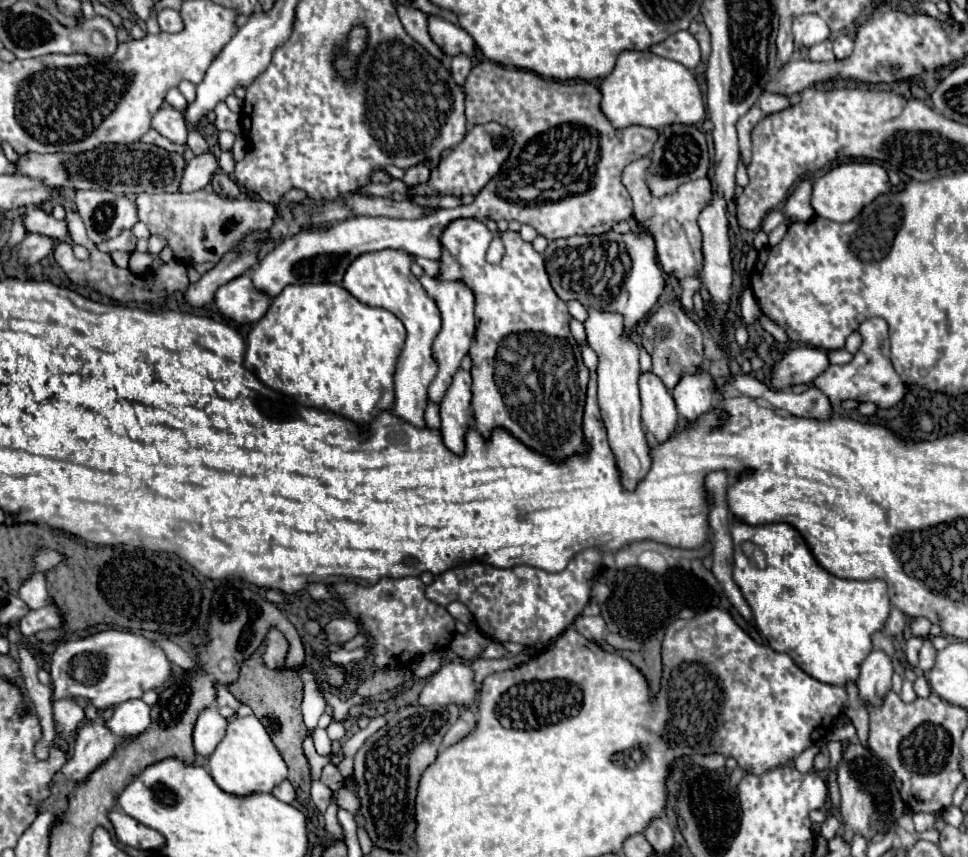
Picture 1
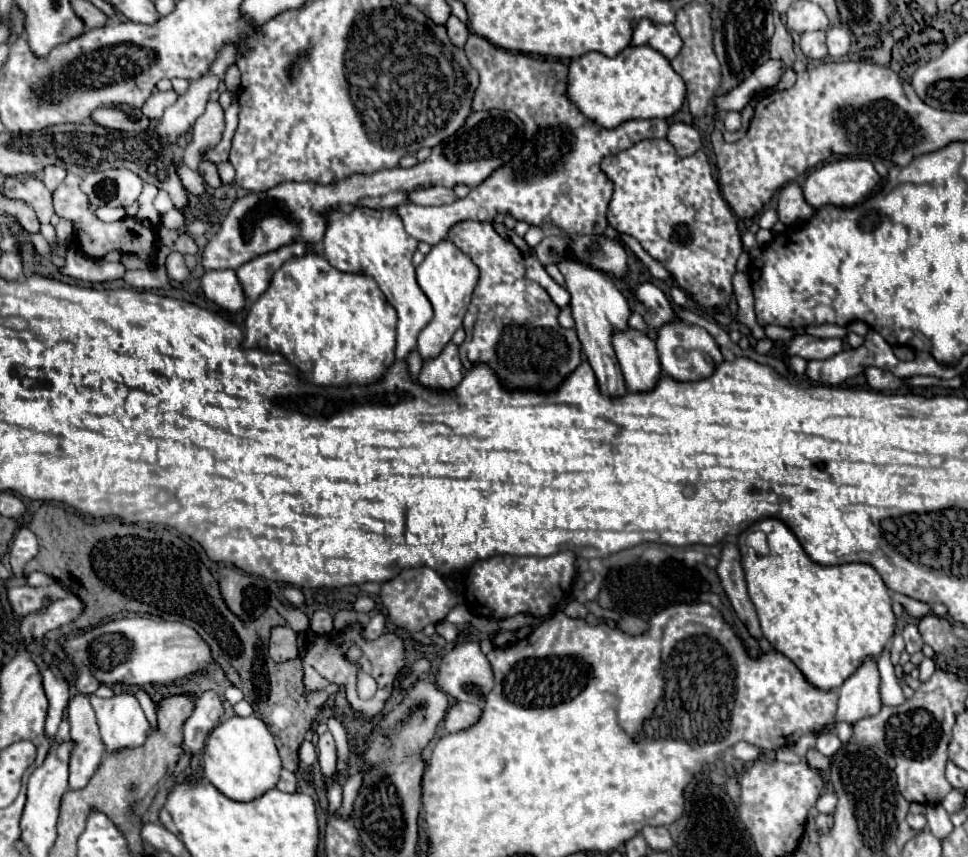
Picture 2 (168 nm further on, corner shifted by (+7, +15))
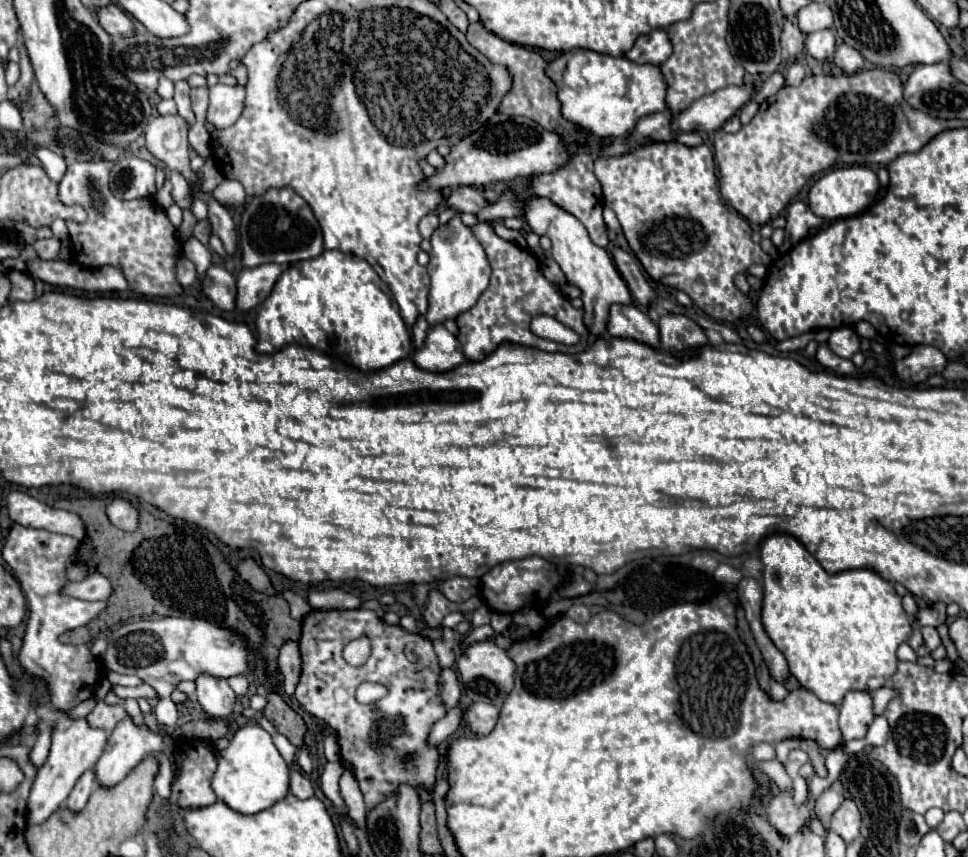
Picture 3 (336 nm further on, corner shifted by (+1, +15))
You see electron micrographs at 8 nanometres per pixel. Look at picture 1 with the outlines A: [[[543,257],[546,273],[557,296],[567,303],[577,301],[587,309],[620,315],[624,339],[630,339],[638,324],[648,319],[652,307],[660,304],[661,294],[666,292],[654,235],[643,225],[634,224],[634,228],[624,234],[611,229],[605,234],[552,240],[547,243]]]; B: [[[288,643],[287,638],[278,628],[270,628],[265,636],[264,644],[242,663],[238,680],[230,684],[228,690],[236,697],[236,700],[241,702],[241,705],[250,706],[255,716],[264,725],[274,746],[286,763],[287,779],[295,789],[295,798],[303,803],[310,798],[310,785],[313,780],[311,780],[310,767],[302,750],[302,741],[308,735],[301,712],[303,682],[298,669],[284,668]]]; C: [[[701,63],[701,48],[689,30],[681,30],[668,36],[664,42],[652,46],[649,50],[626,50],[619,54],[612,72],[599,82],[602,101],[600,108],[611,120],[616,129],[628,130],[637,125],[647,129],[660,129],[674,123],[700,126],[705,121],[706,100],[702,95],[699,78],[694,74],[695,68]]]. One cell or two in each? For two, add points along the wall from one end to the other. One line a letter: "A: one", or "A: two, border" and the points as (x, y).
A: one
B: two, border (264, 644), (260, 658), (271, 668), (283, 668)
C: two, border (649, 50), (663, 57), (675, 59), (692, 71)

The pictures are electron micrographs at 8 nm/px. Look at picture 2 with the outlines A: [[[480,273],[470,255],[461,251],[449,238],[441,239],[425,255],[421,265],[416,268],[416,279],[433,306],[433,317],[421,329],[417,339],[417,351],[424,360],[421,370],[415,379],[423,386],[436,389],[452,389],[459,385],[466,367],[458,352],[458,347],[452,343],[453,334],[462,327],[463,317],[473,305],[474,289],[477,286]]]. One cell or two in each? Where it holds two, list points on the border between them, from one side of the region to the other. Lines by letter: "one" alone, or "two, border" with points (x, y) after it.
A: two, border (450, 342), (448, 341), (439, 352), (424, 360)

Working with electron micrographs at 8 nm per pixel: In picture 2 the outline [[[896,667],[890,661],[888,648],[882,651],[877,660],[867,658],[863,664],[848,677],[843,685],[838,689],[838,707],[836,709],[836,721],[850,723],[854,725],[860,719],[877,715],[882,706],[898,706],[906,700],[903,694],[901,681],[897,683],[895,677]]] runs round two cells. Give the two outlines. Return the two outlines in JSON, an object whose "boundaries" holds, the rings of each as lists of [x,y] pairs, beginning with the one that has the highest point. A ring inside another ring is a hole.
{"boundaries":[[[[888,648],[882,651],[879,658],[876,660],[878,673],[880,674],[880,686],[878,686],[878,692],[881,696],[882,706],[898,706],[903,704],[906,700],[903,694],[901,681],[897,683],[897,677],[895,677],[896,667],[892,665],[890,661],[890,653]]],[[[867,658],[863,664],[848,677],[843,685],[838,689],[838,707],[836,709],[836,721],[850,723],[854,725],[860,719],[877,715],[882,708],[881,696],[878,692],[880,686],[880,674],[876,665],[876,660]]]]}

